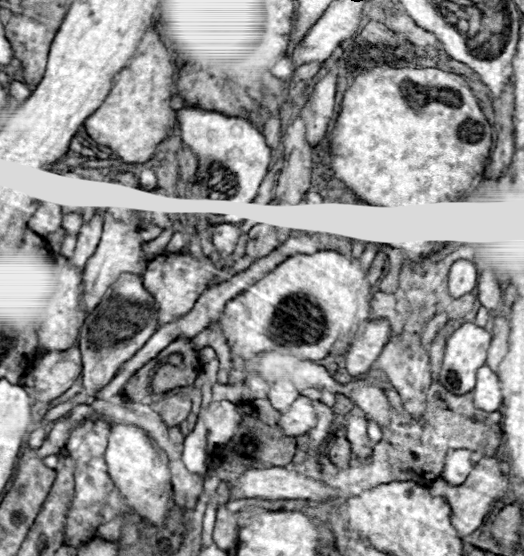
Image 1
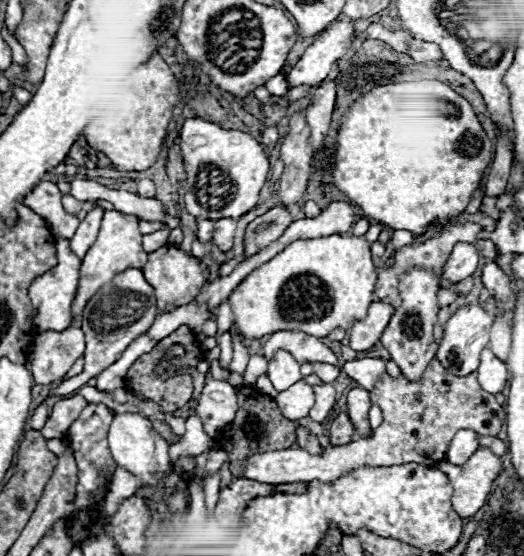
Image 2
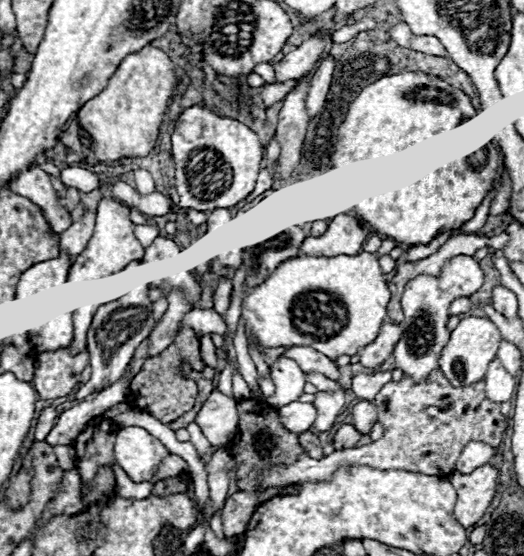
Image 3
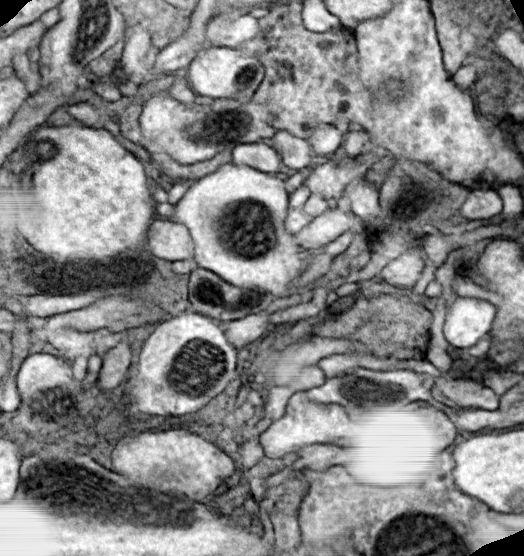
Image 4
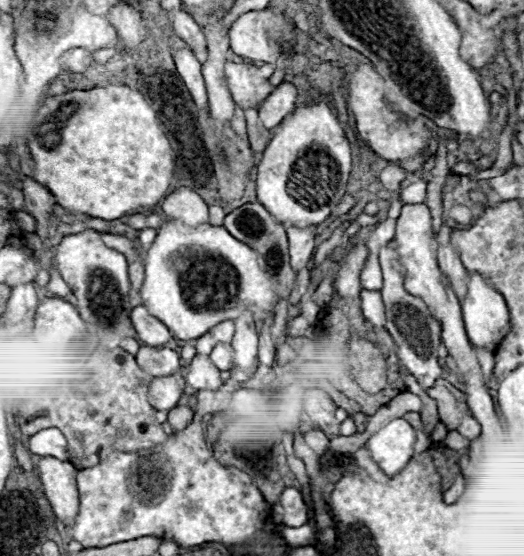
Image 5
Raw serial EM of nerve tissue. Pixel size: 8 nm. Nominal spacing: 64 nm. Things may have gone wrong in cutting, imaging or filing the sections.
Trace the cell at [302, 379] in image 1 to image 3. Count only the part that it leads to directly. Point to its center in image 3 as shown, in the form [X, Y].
[312, 362]

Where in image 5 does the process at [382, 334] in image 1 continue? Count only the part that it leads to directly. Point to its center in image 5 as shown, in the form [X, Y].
[151, 332]

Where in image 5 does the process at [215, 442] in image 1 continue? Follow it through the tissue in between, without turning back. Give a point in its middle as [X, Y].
[319, 409]

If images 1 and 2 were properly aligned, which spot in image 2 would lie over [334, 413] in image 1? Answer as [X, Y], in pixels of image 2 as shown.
[336, 393]

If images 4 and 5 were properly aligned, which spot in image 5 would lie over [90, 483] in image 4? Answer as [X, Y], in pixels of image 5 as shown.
[369, 33]

